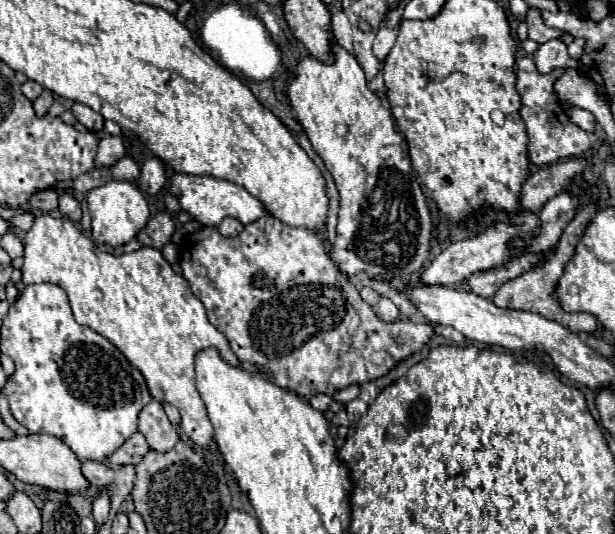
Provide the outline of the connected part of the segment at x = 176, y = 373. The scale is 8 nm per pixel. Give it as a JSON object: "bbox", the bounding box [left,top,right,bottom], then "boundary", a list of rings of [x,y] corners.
{"bbox":[22,214,238,446],"boundary":[[[40,214],[34,218],[32,228],[24,236],[22,276],[24,284],[50,282],[64,288],[76,322],[106,336],[128,358],[128,362],[144,374],[152,398],[158,402],[170,402],[180,410],[182,428],[190,436],[190,440],[200,446],[210,446],[214,432],[206,416],[206,406],[194,386],[194,354],[204,348],[218,348],[220,356],[226,362],[238,366],[238,358],[230,350],[226,336],[208,322],[206,310],[202,302],[192,294],[188,280],[184,280],[184,276],[180,274],[174,274],[172,266],[162,258],[160,250],[140,248],[120,256],[102,252],[90,238],[84,236],[84,232],[74,226],[70,218],[54,218],[52,214]]]}

